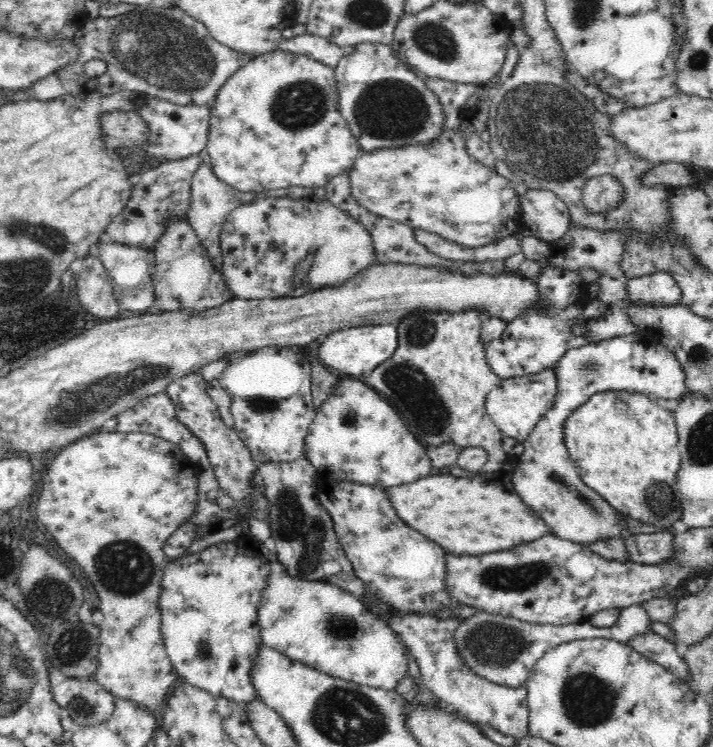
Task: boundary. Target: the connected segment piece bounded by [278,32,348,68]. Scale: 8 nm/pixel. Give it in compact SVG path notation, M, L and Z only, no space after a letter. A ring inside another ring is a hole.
M308 32L302 36L290 38L290 40L283 39L278 50L306 56L326 66L330 64L332 68L338 66L338 62L347 56L348 51L345 48L338 48L326 38Z

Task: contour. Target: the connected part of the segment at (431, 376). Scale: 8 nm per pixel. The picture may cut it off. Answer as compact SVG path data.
M472 308L466 309L466 312L415 311L397 323L399 337L395 353L374 369L366 378L366 384L390 400L390 404L400 412L408 430L418 436L424 446L452 440L460 450L482 447L489 456L482 472L491 474L500 470L508 456L502 449L504 434L486 412L485 402L490 390L499 384L501 378L490 368L485 355L485 343L481 339L484 315Z

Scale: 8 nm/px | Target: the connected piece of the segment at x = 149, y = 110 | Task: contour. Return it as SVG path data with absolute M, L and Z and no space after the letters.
M147 95L146 102L139 108L139 115L148 123L147 156L178 160L205 152L210 128L210 105L187 104L182 106L167 100Z

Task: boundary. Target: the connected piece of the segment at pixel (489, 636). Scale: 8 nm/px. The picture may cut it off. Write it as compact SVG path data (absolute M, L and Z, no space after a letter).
M641 604L621 608L616 624L606 628L598 628L589 620L580 623L562 624L536 624L522 622L516 618L502 618L478 610L475 615L462 619L462 624L454 630L454 643L458 655L472 669L472 672L488 679L490 682L506 686L518 687L528 680L532 667L552 648L572 640L582 639L614 639L622 643L628 642L636 635L650 633L651 618Z

